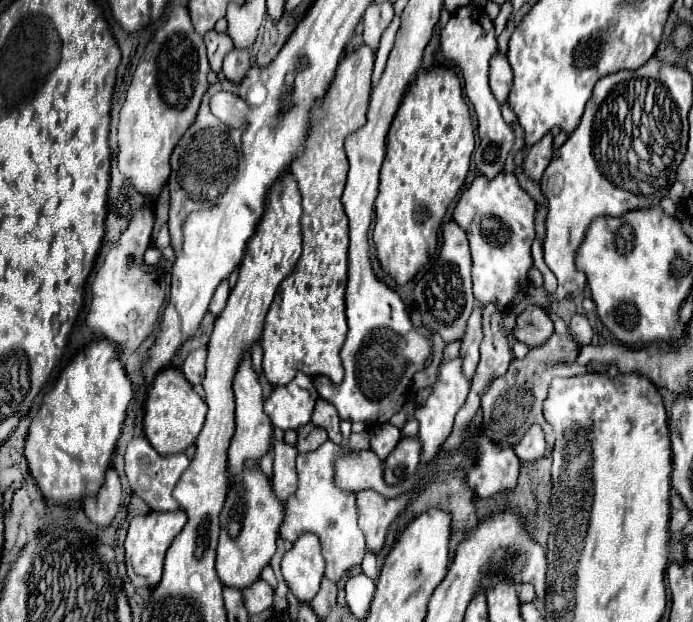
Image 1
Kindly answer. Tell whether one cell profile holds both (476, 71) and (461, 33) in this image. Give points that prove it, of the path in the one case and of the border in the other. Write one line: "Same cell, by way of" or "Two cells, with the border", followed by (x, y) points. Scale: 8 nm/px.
Same cell, by way of (463, 55)

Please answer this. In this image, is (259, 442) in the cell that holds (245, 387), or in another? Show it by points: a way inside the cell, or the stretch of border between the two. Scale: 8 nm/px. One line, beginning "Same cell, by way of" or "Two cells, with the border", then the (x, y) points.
Same cell, by way of (252, 428), (252, 439)

